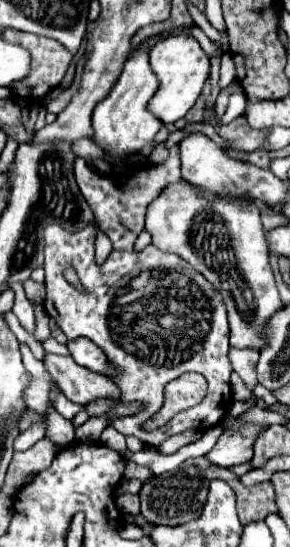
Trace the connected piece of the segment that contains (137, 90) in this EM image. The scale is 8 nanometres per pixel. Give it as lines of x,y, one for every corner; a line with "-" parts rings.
139,52
131,60
125,62
125,68
111,88
111,92
95,106
93,110
93,142
103,148
105,152
105,162
111,162
115,158
127,158
129,154
141,152
147,144
151,144
161,128
161,122
145,110
149,98
153,92
157,92
159,82
149,66
149,54

